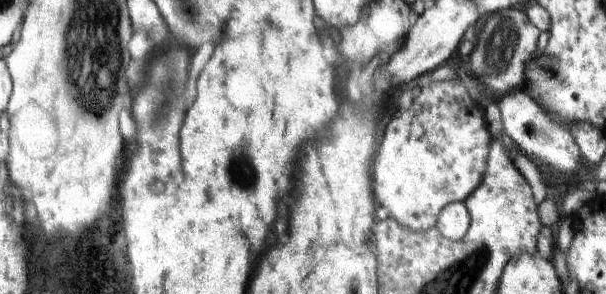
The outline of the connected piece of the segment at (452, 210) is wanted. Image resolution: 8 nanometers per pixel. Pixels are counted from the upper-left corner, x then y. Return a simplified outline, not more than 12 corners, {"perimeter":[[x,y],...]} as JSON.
{"perimeter":[[465,201],[445,205],[435,231],[446,242],[463,238],[470,225]]}

